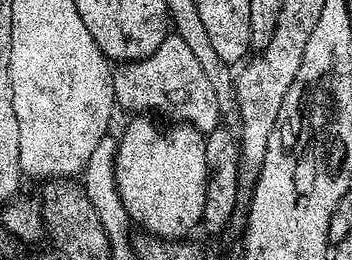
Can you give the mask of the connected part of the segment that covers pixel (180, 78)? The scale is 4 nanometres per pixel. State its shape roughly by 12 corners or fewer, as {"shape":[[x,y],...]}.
{"shape":[[167,35],[113,69],[133,115],[166,109],[210,133],[222,120],[191,47]]}

